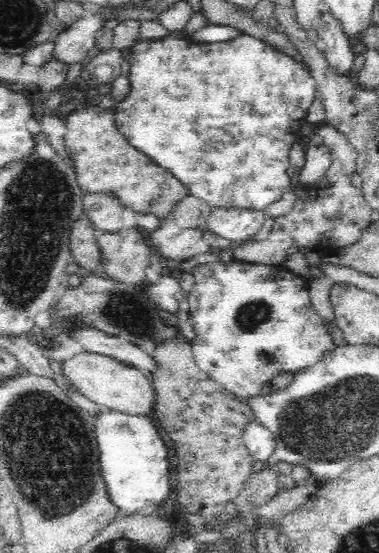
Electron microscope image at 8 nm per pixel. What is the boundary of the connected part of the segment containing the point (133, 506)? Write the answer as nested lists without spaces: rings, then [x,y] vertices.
[[[104,409],[95,416],[100,470],[118,513],[131,515],[162,504],[171,493],[169,449],[155,421],[148,415],[118,410]]]

